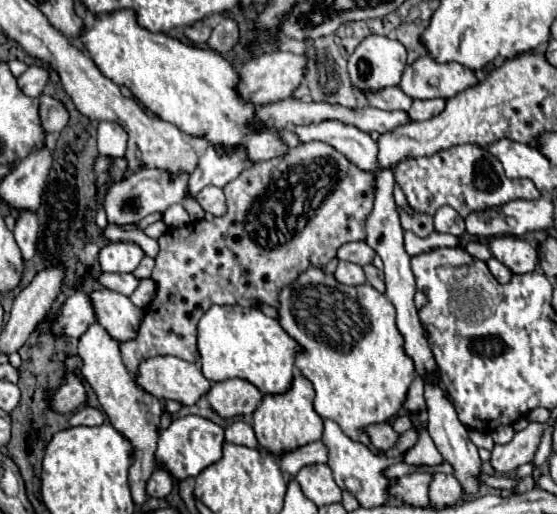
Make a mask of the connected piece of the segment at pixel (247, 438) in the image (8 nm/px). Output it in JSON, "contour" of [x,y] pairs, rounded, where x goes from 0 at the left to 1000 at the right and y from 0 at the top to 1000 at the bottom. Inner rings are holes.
{"contour":[[[424,817],[424,821],[409,825],[409,829],[402,833],[402,848],[406,848],[406,860],[434,864],[434,868],[445,868],[445,872],[460,872],[460,875],[467,875],[467,879],[481,879],[481,875],[474,875],[474,872],[463,864],[463,856],[460,856],[460,848],[456,848],[456,833],[452,833],[449,825],[434,821],[434,817]]]}

